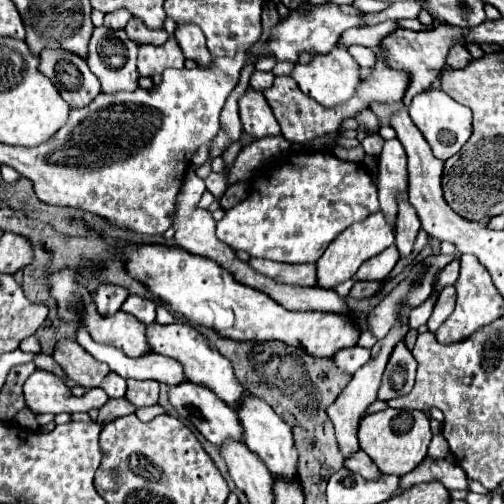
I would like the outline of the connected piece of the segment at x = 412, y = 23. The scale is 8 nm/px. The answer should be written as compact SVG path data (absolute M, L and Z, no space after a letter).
M417 18L414 19L399 19L397 20L397 24L399 27L412 30L412 31L426 31L426 30L432 30L435 27L433 24L429 26L425 26L419 22Z

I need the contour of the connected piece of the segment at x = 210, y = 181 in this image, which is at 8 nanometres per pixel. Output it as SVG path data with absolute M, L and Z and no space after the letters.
M209 173L209 177L205 179L206 189L209 189L215 199L219 199L225 189L227 189L227 175L219 175L219 173Z

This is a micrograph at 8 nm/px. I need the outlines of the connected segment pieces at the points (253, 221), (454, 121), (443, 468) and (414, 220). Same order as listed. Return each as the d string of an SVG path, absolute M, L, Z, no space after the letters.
M289 151L259 171L249 181L249 195L217 223L217 237L231 249L243 249L251 257L283 261L283 263L315 263L327 245L351 223L363 221L367 215L379 211L377 189L369 171L357 163L347 163L329 151Z
M431 89L431 91L423 91L423 93L415 95L413 103L409 107L409 115L411 115L413 123L417 125L417 129L423 133L425 141L429 143L433 155L441 161L447 161L449 157L457 155L473 131L471 129L471 111L465 105L451 99L441 89Z
M427 459L409 475L403 477L403 491L411 487L413 483L423 483L423 481L441 481L449 489L459 489L459 491L469 491L469 479L465 471L459 465L451 465L449 461L443 463L427 463Z
M397 193L397 205L399 205L399 213L397 213L397 227L395 227L395 247L405 257L411 253L421 225L419 225L417 211L407 201L407 193Z

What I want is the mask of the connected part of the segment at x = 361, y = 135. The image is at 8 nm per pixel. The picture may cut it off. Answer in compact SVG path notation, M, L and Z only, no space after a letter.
M367 109L363 113L357 115L357 121L359 121L359 128L357 130L357 139L361 142L367 136L366 130L379 131L379 125L377 125L377 117Z

